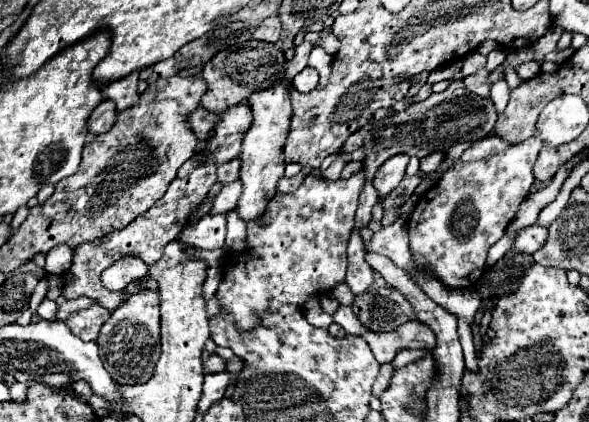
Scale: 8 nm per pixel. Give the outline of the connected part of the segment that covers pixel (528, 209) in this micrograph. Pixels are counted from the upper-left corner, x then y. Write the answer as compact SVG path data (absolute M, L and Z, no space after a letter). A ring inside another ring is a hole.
M565 163L565 165L555 173L553 183L551 183L547 189L529 193L529 195L525 197L525 201L519 205L519 211L517 211L515 219L511 221L509 229L523 229L523 227L527 227L527 225L533 225L535 219L537 219L537 215L539 215L539 211L557 197L563 181L567 179L567 175L569 175L569 171L571 171L571 167L573 167L573 163Z

